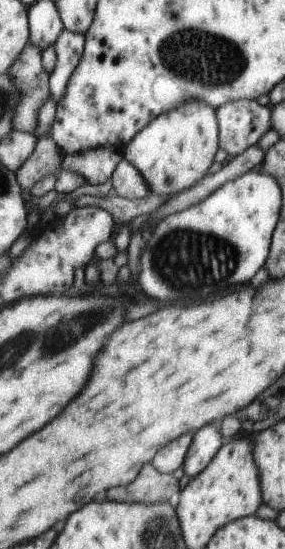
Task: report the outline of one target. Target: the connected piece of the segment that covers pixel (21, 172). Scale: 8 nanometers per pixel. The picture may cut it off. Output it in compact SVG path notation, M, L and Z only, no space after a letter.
M52 135L38 137L31 157L16 171L16 178L20 182L21 189L28 192L43 177L59 172L63 159L64 155Z

